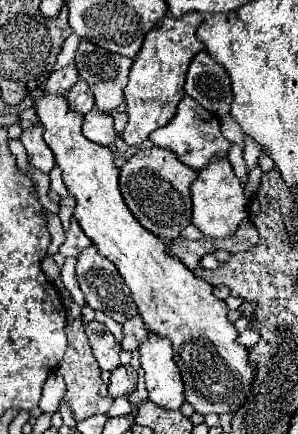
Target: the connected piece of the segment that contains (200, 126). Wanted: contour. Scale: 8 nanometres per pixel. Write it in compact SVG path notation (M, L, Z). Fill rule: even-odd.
M184 96L178 104L178 112L176 116L162 128L154 130L148 140L154 144L154 146L160 146L160 148L168 148L176 154L176 158L180 162L184 162L186 166L194 168L194 170L204 170L216 156L220 158L226 158L228 156L228 150L232 148L232 142L226 140L220 132L220 122L216 118L216 114L208 112L206 108L202 108L196 100L192 100L190 96Z

